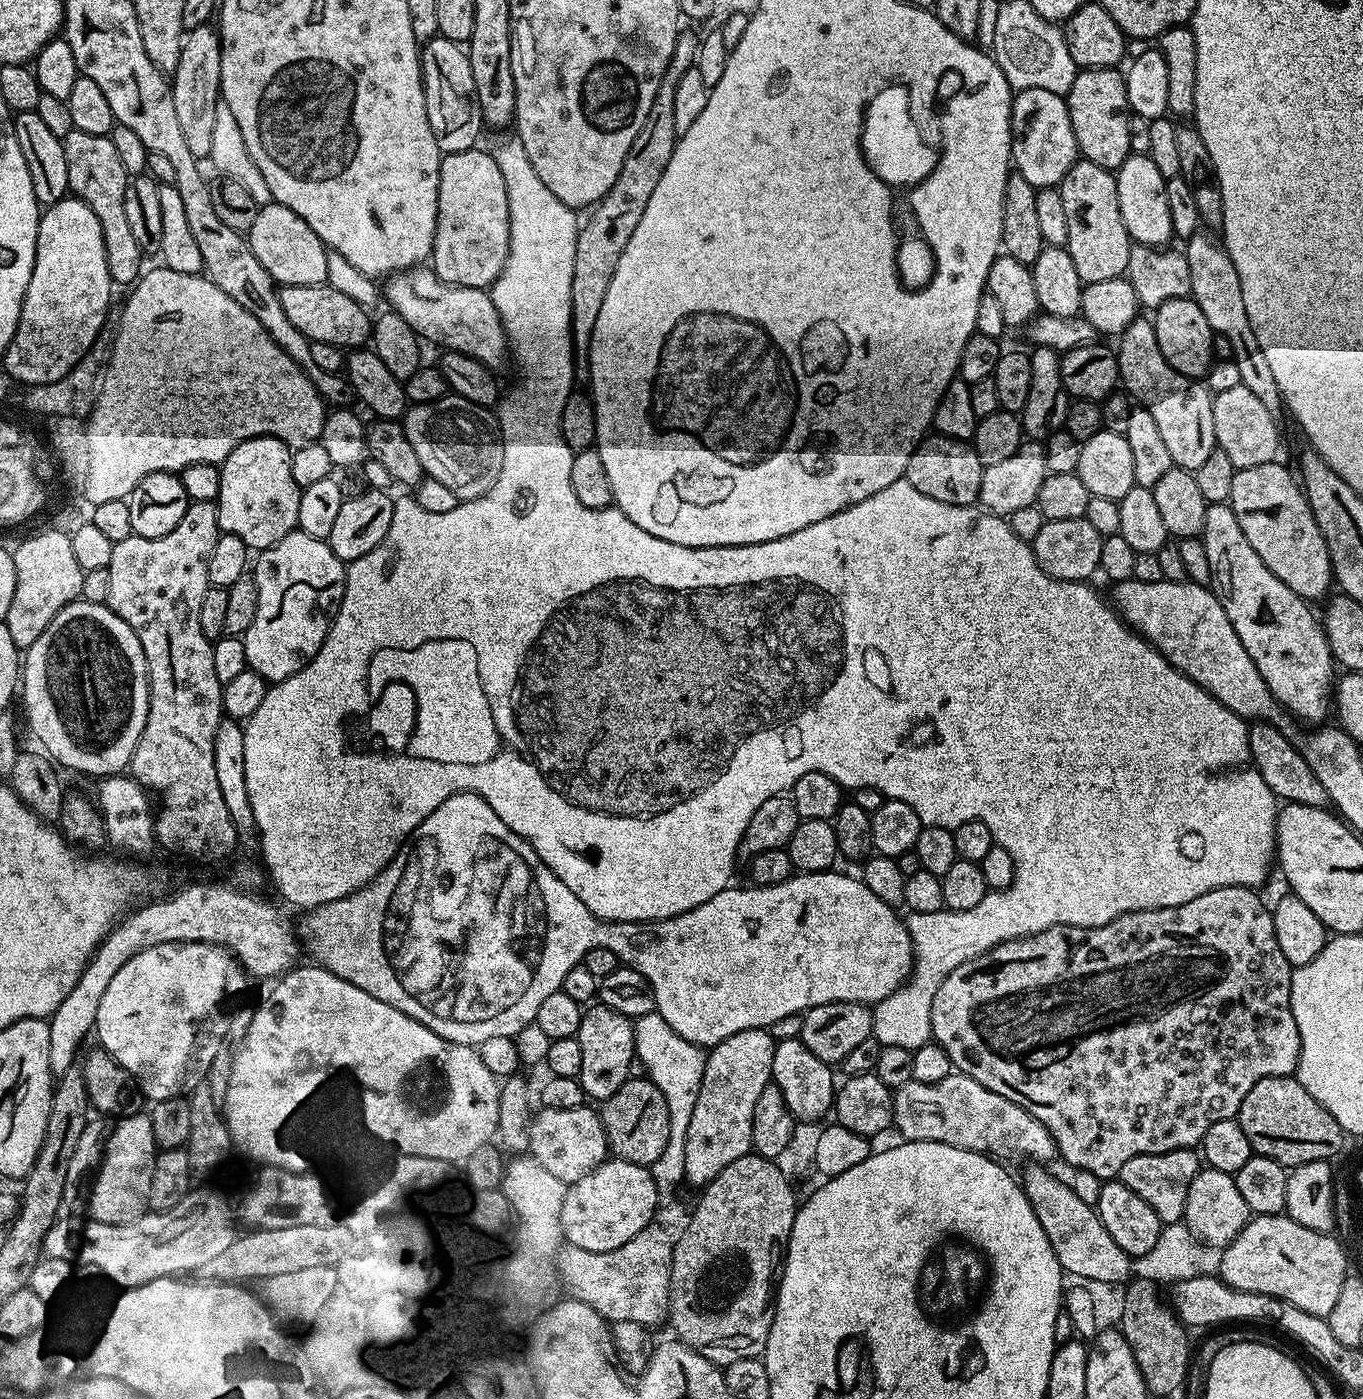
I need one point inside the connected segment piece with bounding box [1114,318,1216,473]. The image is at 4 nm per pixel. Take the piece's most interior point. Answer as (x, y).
(1182, 408)

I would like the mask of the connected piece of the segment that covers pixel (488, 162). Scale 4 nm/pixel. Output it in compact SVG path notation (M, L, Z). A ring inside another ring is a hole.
M479 147L465 152L449 152L441 159L438 178L438 218L432 243L430 267L442 282L454 286L487 289L498 278L508 257L510 246L510 210L506 198L506 181L491 151L480 152Z

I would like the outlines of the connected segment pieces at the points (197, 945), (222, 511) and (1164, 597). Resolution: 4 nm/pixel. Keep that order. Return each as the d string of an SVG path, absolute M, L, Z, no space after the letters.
M180 941L177 944L154 946L152 949L144 950L142 953L135 955L111 979L110 986L107 987L106 992L102 996L102 1002L98 1005L94 1036L100 1039L100 1042L98 1042L99 1047L107 1051L125 1069L129 1077L139 1085L149 1101L169 1100L175 1096L187 1097L194 1092L198 1085L205 1083L209 1079L208 1071L211 1070L212 1064L214 1068L214 1065L217 1063L218 1057L225 1047L227 1030L234 1023L232 1003L235 1002L236 996L242 995L247 990L248 982L250 982L250 976L245 971L244 965L222 944L207 944L202 941Z
M273 436L243 440L219 465L220 499L215 501L221 532L238 534L249 550L274 546L298 525L300 487L290 474L292 449Z
M1122 580L1115 585L1114 607L1120 619L1132 631L1150 641L1186 678L1206 690L1222 706L1238 714L1245 722L1267 722L1289 738L1295 737L1297 725L1270 694L1254 658L1246 654L1242 638L1234 634L1226 610L1211 587L1191 582L1142 582Z

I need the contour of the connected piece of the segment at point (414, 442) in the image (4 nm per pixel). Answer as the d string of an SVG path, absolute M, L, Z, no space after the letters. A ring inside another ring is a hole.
M449 394L434 402L412 404L402 417L402 425L423 471L454 490L457 501L478 498L494 486L502 470L504 435L492 408Z

